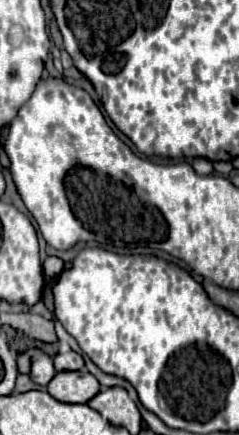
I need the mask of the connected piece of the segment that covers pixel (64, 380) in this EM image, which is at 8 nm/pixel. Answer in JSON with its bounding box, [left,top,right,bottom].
[47,371,101,403]

